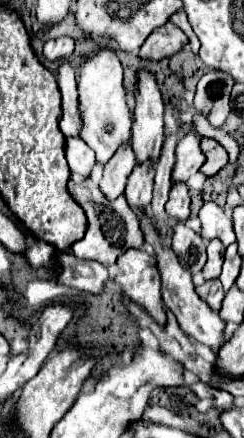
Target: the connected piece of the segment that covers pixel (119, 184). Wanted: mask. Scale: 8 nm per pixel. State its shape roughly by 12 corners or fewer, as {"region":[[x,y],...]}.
{"region":[[121,144],[105,164],[99,188],[107,200],[125,192],[135,164],[131,144]]}

